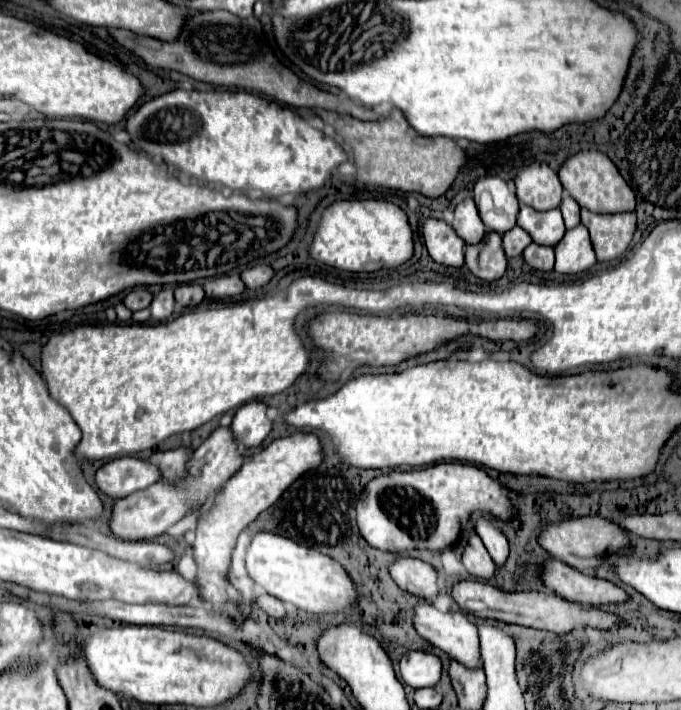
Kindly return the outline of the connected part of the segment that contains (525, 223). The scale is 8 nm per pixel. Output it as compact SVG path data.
M521 206L517 216L517 226L529 232L535 244L543 244L543 246L555 246L565 234L559 208L547 212L535 212L533 208Z

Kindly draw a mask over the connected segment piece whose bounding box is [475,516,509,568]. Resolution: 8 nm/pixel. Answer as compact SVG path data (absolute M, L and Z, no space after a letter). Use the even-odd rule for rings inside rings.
M483 516L477 520L475 532L477 532L479 538L483 540L483 544L485 544L485 548L489 550L493 562L501 568L501 566L505 564L507 556L509 556L509 544L507 544L507 538L505 538L497 528L493 528L493 526L489 524L489 520L483 518Z

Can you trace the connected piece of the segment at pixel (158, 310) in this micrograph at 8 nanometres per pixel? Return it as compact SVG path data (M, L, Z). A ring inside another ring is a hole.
M165 288L165 290L161 290L161 292L153 298L153 302L151 302L151 306L149 306L151 318L157 320L157 322L163 322L163 320L167 320L167 318L173 314L173 308L175 308L173 290L171 290L171 288Z

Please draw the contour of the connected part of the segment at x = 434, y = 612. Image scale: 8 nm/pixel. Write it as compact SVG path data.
M423 602L423 604L417 604L413 624L415 624L417 632L419 632L425 640L429 640L433 646L441 648L443 652L447 652L447 654L451 656L451 660L463 664L463 666L469 668L469 670L483 668L483 666L481 666L477 626L475 626L467 616L463 616L461 612L439 612L435 606Z

